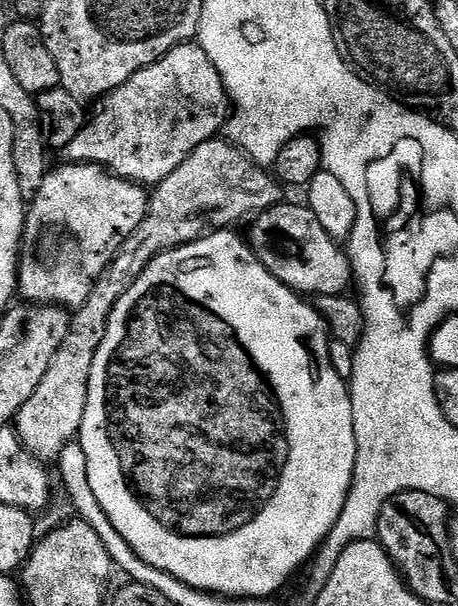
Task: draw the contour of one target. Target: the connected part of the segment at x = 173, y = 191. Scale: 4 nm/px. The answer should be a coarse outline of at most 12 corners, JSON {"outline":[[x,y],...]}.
{"outline":[[203,139],[77,308],[18,440],[57,460],[82,428],[114,302],[155,255],[283,202],[275,176]]}

